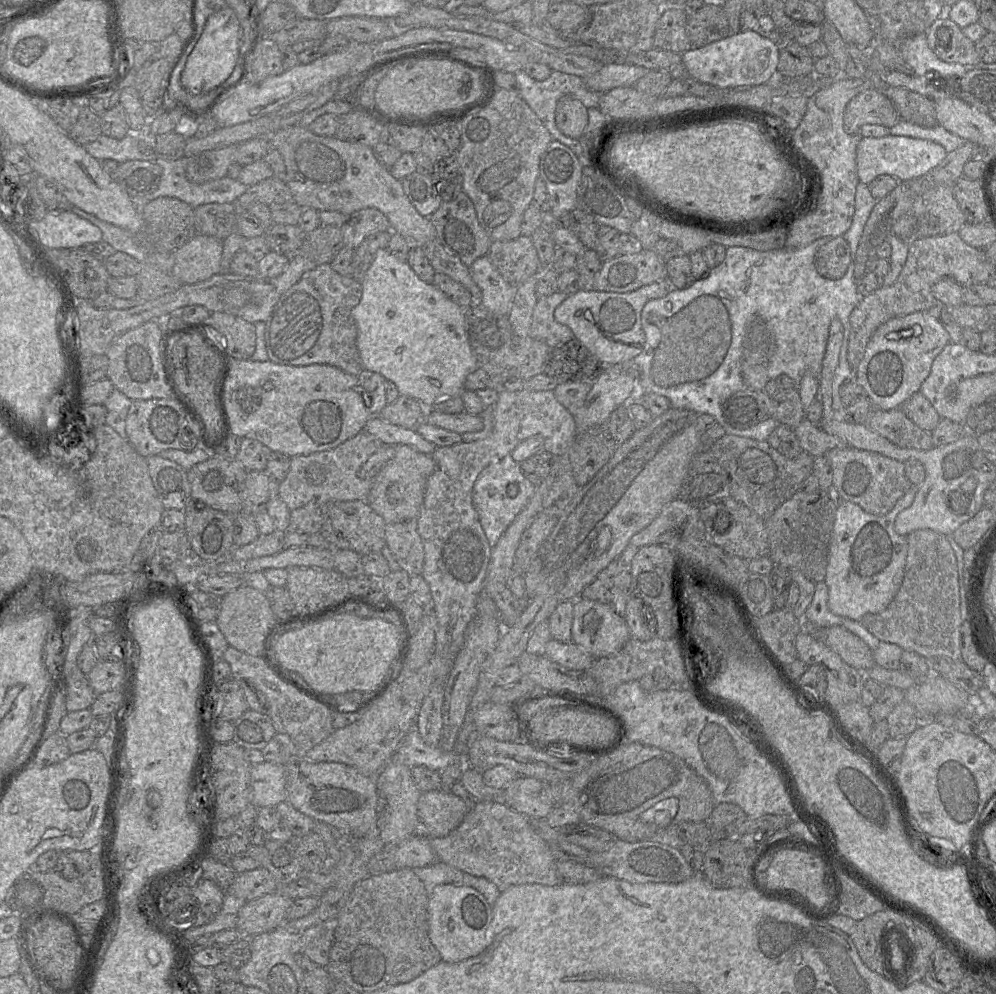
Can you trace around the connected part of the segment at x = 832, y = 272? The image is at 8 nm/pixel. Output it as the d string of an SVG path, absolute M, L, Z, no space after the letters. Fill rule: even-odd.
M843 236L830 239L814 256L814 265L822 277L830 280L843 278L851 263L851 250Z

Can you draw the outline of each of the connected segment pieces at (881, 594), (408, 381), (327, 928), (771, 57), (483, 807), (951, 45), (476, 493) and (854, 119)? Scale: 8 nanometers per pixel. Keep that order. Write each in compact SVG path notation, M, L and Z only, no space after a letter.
M912 486L912 488L906 492L895 504L893 509L889 511L887 514L883 516L873 515L864 511L859 505L850 502L850 501L843 501L841 505L839 505L836 509L835 521L831 536L830 542L830 549L829 549L829 556L828 556L828 563L826 568L826 576L824 582L828 587L828 607L832 613L838 616L842 616L845 618L849 618L852 620L859 621L864 615L878 613L883 611L888 607L891 603L893 598L895 597L896 593L898 592L903 578L904 578L904 571L906 565L906 558L908 552L908 543L907 543L907 536L899 535L894 529L894 522L897 515L908 508L914 501L915 495L917 492L917 487Z
M387 248L377 250L372 264L361 281L361 285L362 297L359 304L353 308L352 316L357 327L357 348L363 369L381 374L387 381L396 385L400 395L414 398L426 408L433 408L444 397L461 396L465 390L464 384L467 375L478 367L478 361L470 345L466 330L466 310L451 300L433 283L421 280L407 261L399 260Z
M332 918L301 933L302 953L321 967L326 968L329 963L330 950L337 925L337 919Z
M746 30L703 47L691 47L682 53L682 60L692 79L717 88L732 89L770 81L776 76L779 55L780 49L773 41L755 31Z
M478 802L461 824L442 838L430 838L437 859L472 876L483 877L501 892L510 886L561 884L549 844L532 828L529 818L505 803Z
M945 14L937 18L926 32L930 49L942 61L972 66L980 63L975 43Z
M511 454L484 468L475 480L472 503L491 548L493 548L508 526L524 509L535 493L536 486L523 474L520 463Z
M867 89L853 97L843 115L844 131L857 135L863 125L895 126L900 116L883 90Z

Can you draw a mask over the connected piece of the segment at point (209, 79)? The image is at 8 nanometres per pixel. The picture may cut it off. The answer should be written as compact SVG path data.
M225 6L208 18L203 33L188 57L182 72L183 87L191 94L203 94L223 84L236 66L240 47L241 27L238 18L231 7Z

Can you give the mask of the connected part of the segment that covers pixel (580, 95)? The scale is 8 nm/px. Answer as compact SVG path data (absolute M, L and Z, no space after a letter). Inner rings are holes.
M518 70L514 72L514 77L519 86L520 96L533 110L533 112L538 116L545 128L551 134L553 140L556 140L562 143L563 145L569 147L578 157L581 157L583 159L583 147L581 142L577 139L573 139L564 135L556 126L556 104L562 96L570 96L581 101L584 104L584 106L586 106L586 108L598 108L600 95L602 93L597 93L589 89L586 86L584 79L573 74L567 74L559 71L552 71L550 76L543 81L533 79L524 70Z

